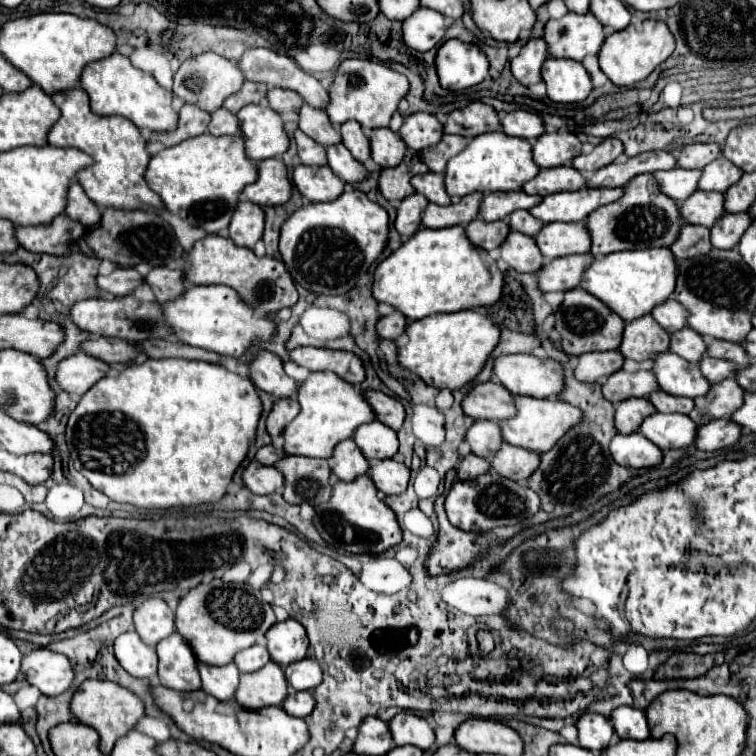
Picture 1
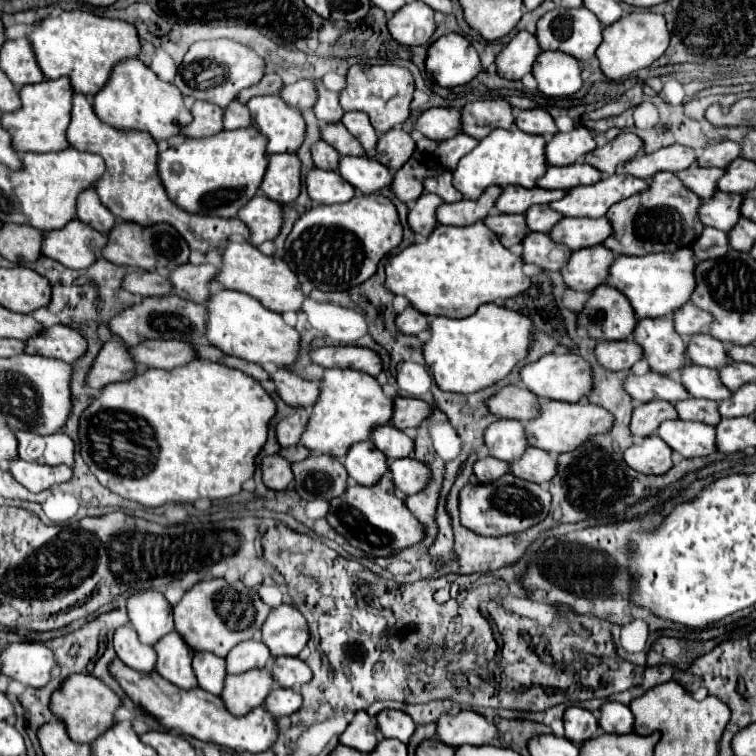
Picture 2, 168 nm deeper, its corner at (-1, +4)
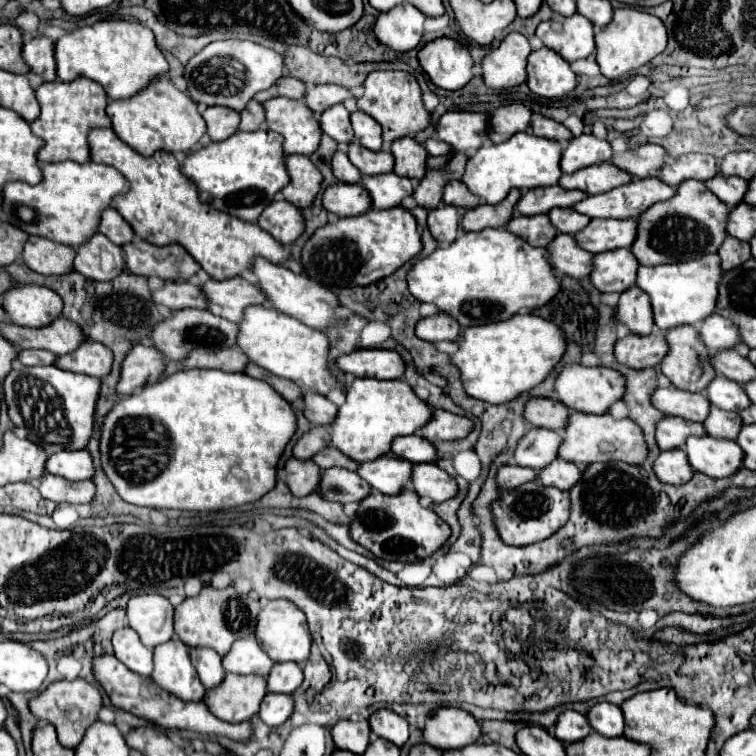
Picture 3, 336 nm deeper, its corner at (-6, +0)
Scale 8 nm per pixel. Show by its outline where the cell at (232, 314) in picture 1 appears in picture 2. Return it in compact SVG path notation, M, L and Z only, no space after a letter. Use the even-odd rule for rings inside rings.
M219 290L207 298L205 308L205 336L215 348L255 364L271 362L279 368L287 368L295 362L299 350L297 330L285 324L281 314L263 308L259 300L235 290Z

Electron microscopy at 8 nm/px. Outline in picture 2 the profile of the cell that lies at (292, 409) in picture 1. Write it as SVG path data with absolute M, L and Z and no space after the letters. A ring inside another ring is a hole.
M299 406L295 408L295 412L287 418L283 418L277 428L275 428L275 434L277 434L277 440L281 444L281 448L289 448L289 446L295 446L299 444L299 438L305 430L305 424L309 420L309 412L307 408Z

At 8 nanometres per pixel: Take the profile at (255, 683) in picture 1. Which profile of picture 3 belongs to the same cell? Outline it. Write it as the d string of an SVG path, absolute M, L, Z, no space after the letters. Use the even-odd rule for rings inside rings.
M226 674L224 684L208 690L202 700L208 702L208 710L216 718L224 718L224 722L246 722L258 714L266 694L266 678Z

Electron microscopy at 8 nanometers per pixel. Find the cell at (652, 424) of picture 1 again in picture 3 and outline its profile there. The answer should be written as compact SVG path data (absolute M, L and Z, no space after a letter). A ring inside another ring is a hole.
M712 436L688 438L686 454L696 472L710 478L728 478L742 468L744 450L732 440L720 440Z

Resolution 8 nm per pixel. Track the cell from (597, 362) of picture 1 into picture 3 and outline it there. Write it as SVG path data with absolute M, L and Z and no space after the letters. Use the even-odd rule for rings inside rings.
M628 334L616 342L614 354L620 364L630 368L652 368L660 364L664 354L668 354L668 344L664 342L664 334Z

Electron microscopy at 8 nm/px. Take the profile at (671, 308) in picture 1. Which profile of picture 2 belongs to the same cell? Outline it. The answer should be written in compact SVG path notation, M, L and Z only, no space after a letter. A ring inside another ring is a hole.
M691 302L683 304L679 310L673 312L673 324L675 324L675 330L681 338L689 340L693 334L699 334L699 332L705 332L705 328L709 326L709 322L713 320L711 314L699 310L697 306L693 306Z

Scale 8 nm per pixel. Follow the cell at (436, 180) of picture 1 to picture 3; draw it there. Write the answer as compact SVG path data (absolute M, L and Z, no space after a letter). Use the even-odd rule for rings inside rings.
M452 180L446 184L444 188L444 198L446 204L452 206L462 206L462 208L476 208L480 204L480 200L464 186L462 180Z

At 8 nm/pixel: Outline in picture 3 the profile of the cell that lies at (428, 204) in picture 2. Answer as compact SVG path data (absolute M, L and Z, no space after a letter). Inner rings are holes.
M438 206L428 214L428 228L438 244L452 244L460 234L460 218L464 216L464 208L456 206Z

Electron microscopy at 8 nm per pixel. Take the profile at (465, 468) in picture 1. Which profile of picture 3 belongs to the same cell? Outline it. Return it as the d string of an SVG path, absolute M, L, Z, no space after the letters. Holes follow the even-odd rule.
M508 464L508 466L502 466L496 474L496 482L502 490L512 490L516 486L522 486L524 482L530 482L530 480L536 480L536 474L538 470L532 470L532 468L522 468L522 466L516 466L516 464Z

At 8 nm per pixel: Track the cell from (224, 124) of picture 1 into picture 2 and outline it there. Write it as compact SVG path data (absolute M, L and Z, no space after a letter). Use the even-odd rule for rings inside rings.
M235 100L235 102L231 102L231 106L225 108L225 112L223 112L223 128L225 130L247 128L249 124L251 124L251 114L245 104L239 104Z

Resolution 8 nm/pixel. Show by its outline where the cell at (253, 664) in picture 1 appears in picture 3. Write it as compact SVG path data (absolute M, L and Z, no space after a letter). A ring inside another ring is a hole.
M250 634L248 638L236 640L232 644L232 650L222 658L222 666L226 672L234 672L234 674L266 676L274 666L274 662L260 648L254 634Z

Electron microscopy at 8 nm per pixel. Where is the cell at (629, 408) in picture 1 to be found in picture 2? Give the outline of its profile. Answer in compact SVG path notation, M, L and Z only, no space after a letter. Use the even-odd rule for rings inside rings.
M651 400L635 406L629 428L635 438L645 438L645 436L651 436L663 420L673 420L673 418L677 418L677 412L671 402Z

